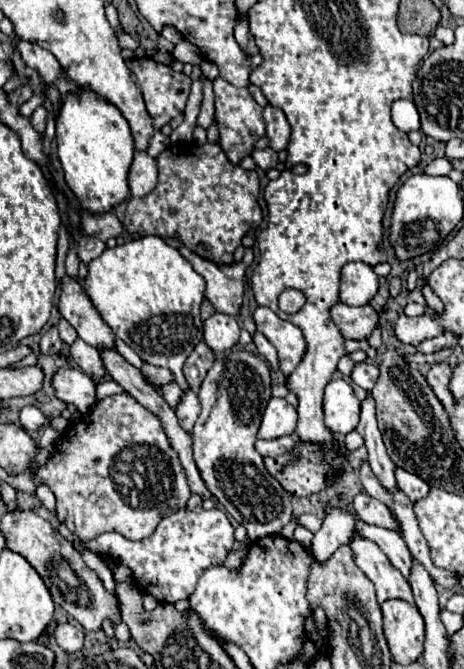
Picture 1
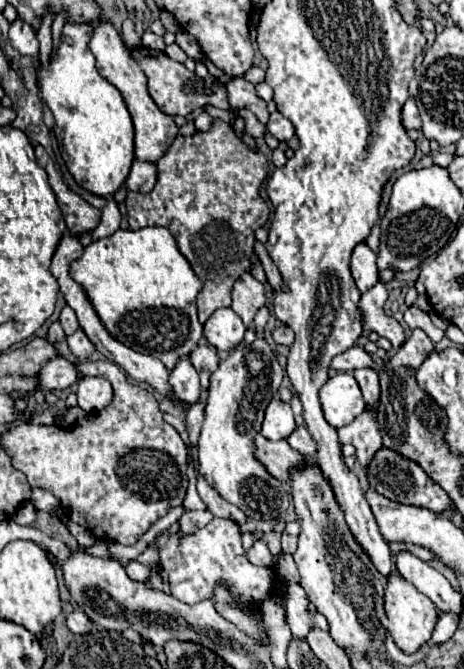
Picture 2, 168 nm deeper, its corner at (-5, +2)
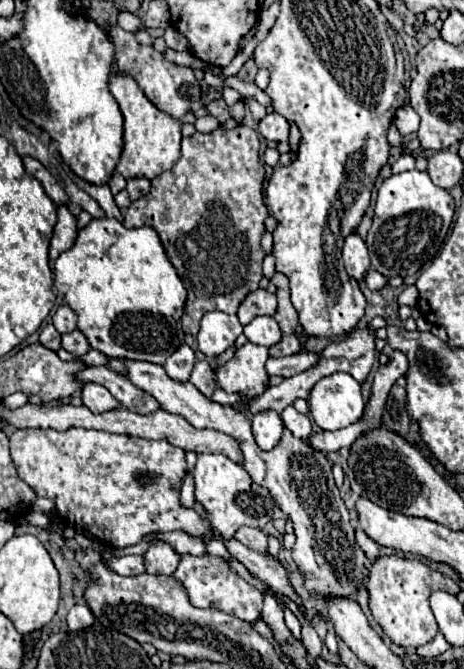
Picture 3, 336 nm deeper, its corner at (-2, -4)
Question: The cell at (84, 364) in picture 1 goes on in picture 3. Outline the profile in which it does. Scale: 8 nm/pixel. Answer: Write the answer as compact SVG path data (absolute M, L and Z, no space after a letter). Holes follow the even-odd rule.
M79 330L69 332L69 334L63 334L61 346L63 346L67 352L75 354L75 356L81 356L81 354L85 354L85 352L89 350L89 342L87 342L87 338L83 336L83 332L79 332Z

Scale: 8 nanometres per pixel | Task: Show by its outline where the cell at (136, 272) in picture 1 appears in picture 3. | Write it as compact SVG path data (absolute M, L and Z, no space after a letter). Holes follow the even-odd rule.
M115 218L91 220L89 226L79 230L73 248L55 260L55 286L63 300L77 314L77 328L85 334L91 348L103 352L109 358L165 364L167 356L171 356L171 352L185 342L181 316L187 302L187 290L183 288L183 282L179 280L175 266L171 264L159 240L159 234L149 226L129 230Z

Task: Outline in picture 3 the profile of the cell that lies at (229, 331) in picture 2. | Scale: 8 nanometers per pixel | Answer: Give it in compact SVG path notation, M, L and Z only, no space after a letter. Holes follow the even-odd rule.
M207 312L207 316L203 316L201 320L201 330L197 334L199 350L207 358L217 358L235 344L241 332L243 332L243 326L239 324L235 314Z

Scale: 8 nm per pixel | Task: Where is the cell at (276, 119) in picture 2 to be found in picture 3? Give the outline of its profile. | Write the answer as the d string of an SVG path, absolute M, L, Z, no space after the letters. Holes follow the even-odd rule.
M277 112L267 114L261 122L259 122L259 134L265 140L273 140L273 142L287 142L289 140L289 122L279 116Z

